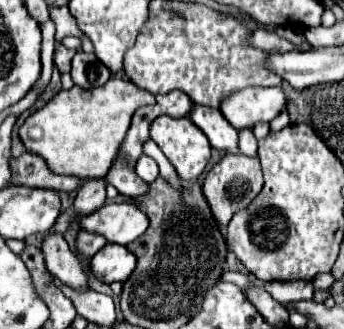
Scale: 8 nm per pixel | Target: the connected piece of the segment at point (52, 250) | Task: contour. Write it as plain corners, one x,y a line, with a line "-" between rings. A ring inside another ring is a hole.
51,232
43,238
41,252
45,258
45,266
51,274
59,276
61,282
75,288
85,288
87,276
83,274
81,262
77,254
73,254
65,242
65,238
59,232

